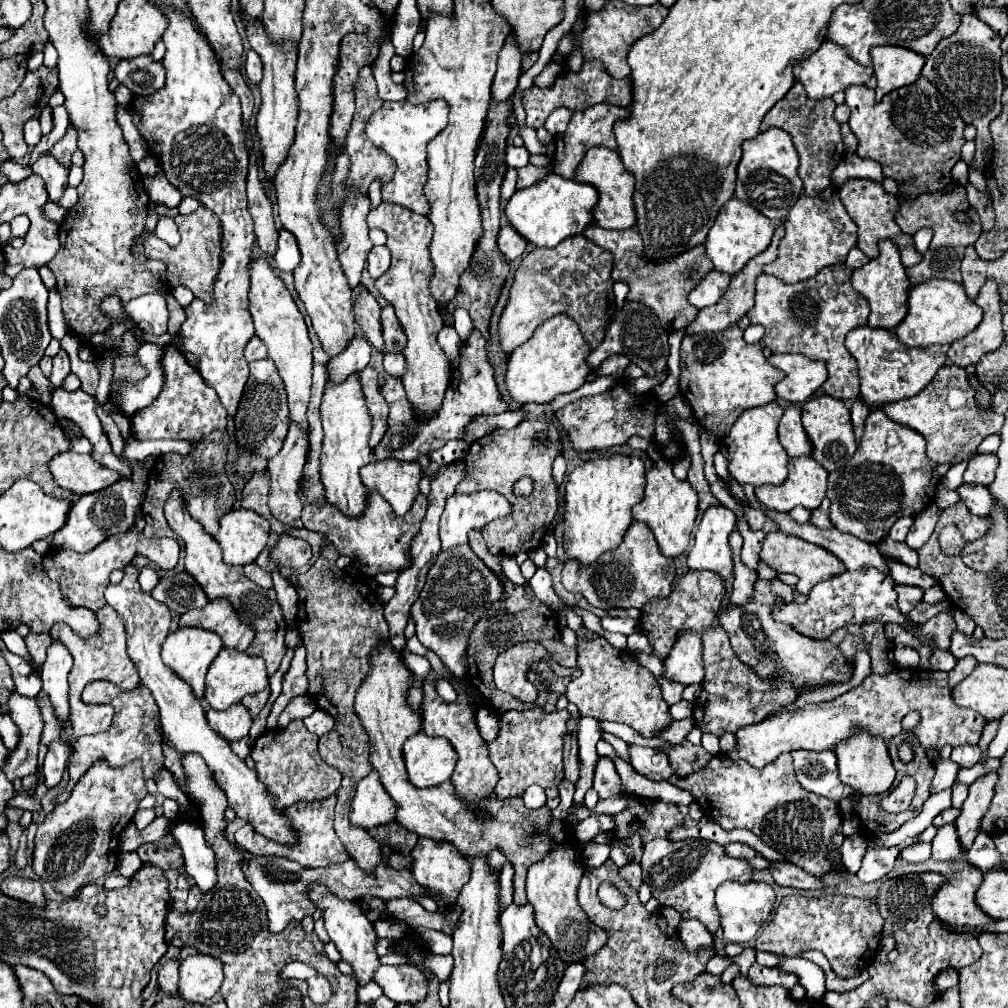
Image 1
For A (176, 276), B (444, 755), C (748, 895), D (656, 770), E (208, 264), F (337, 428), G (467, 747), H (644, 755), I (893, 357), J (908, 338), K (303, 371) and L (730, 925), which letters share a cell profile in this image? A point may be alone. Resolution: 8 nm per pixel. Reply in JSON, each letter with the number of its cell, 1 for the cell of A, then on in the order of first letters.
{"A":1,"B":2,"C":3,"D":4,"E":1,"F":5,"G":6,"H":4,"I":7,"J":8,"K":9,"L":3}

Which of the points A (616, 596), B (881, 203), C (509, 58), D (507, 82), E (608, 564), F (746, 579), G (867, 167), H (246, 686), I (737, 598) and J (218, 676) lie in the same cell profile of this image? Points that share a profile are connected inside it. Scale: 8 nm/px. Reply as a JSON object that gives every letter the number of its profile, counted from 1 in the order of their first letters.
{"A":1,"B":2,"C":3,"D":3,"E":1,"F":4,"G":5,"H":6,"I":4,"J":6}

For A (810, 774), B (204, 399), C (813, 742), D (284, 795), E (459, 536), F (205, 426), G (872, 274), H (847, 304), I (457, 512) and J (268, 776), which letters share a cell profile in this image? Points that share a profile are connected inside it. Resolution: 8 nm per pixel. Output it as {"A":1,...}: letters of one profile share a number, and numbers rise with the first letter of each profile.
{"A":1,"B":2,"C":3,"D":4,"E":5,"F":2,"G":6,"H":7,"I":5,"J":4}

